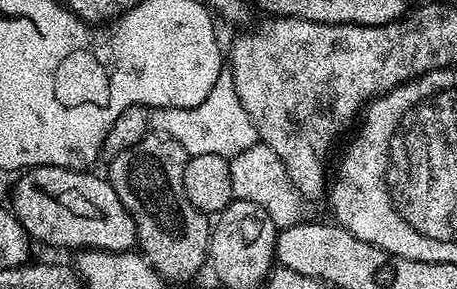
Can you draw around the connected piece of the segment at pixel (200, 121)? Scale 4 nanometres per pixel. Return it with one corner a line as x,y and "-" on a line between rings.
222,69
219,80
203,104
191,109
156,107
150,111
150,129
173,138
184,148
186,155
221,155
232,159
258,143
256,126
243,106
234,85
230,69

